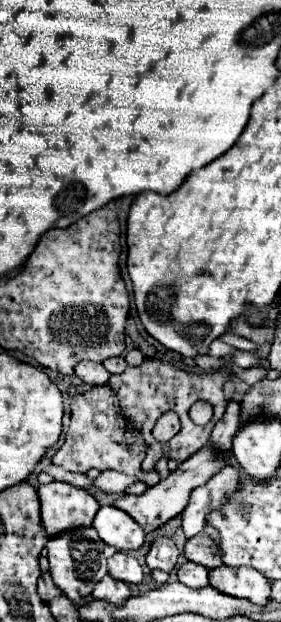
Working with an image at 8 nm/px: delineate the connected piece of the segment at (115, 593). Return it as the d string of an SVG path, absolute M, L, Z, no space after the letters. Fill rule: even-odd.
M105 574L97 584L95 584L95 590L93 590L93 598L99 598L99 600L107 600L115 606L119 604L125 604L125 600L131 596L131 590L129 586L123 582L123 580L115 580L113 576Z

